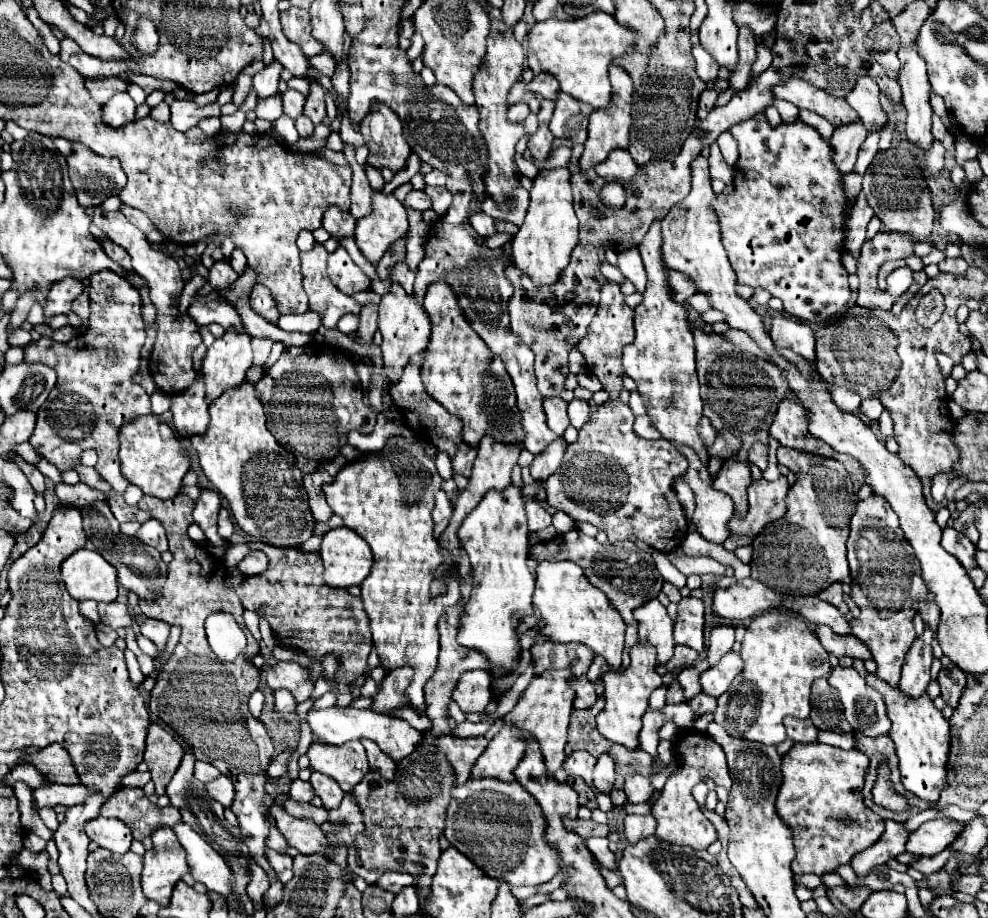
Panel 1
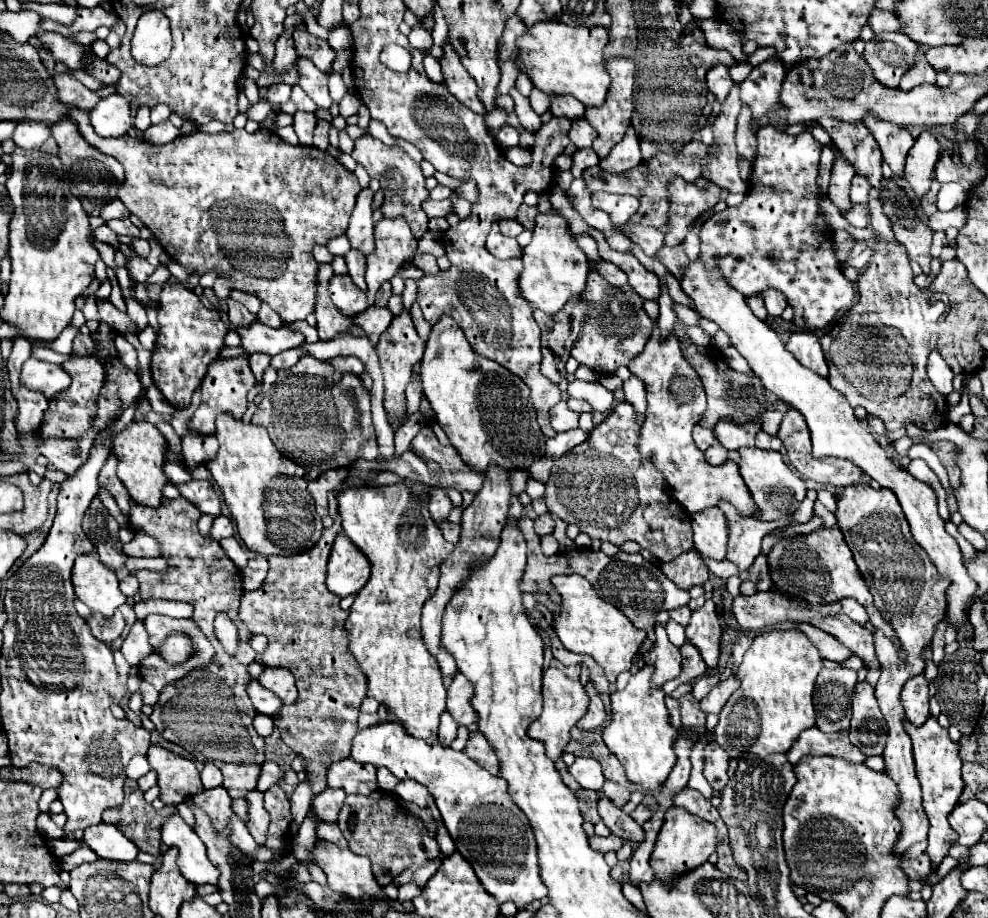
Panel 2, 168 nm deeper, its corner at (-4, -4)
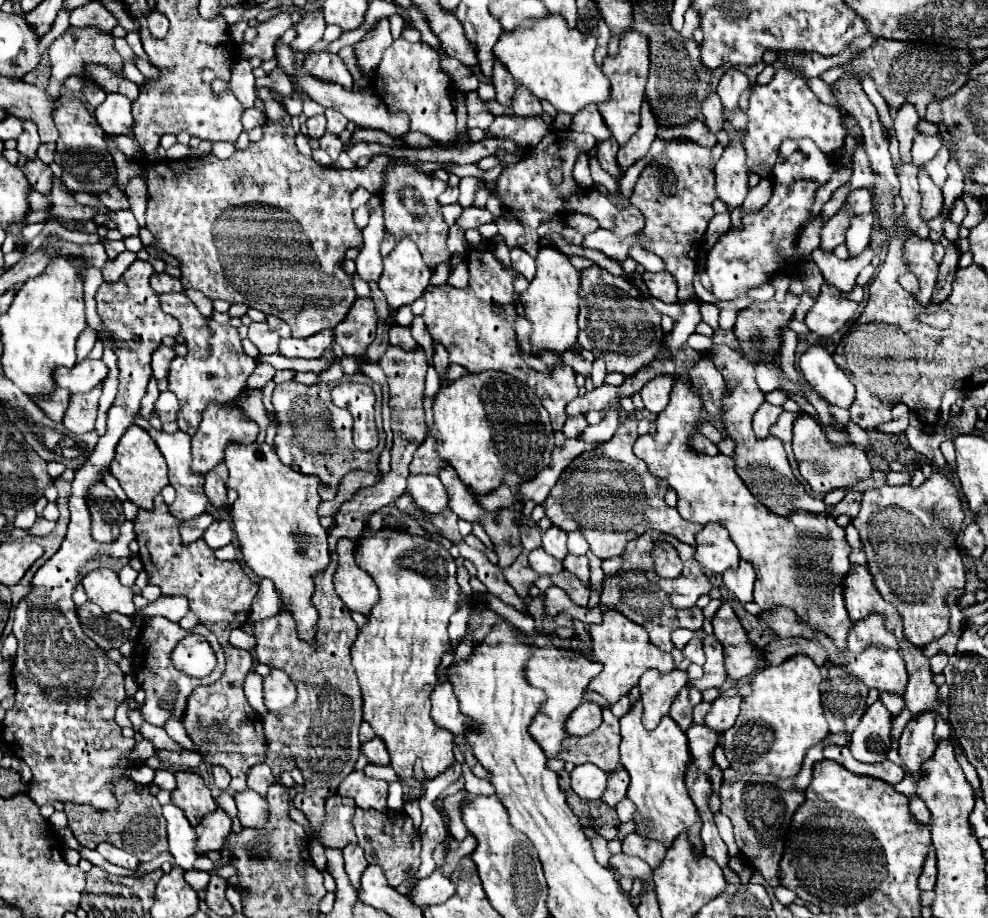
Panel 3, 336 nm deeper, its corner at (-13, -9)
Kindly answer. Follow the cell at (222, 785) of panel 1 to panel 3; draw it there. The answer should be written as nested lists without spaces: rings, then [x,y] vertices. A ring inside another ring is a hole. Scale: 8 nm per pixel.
[[[216,810],[202,818],[202,822],[196,826],[196,848],[200,854],[220,850],[224,844],[224,838],[232,830],[232,820],[224,810]]]

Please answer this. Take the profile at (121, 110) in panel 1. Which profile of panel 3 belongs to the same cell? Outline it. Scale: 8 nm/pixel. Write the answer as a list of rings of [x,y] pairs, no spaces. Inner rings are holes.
[[[118,92],[108,94],[106,100],[94,110],[94,116],[106,134],[128,134],[132,130],[130,100]]]

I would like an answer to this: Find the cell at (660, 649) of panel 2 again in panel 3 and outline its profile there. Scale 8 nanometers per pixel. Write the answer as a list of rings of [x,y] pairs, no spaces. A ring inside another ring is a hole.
[[[656,670],[644,672],[640,678],[640,700],[644,706],[642,712],[642,724],[644,728],[652,730],[656,724],[668,714],[672,700],[678,696],[680,688],[688,684],[686,672],[682,670],[672,670],[670,674],[658,674]]]

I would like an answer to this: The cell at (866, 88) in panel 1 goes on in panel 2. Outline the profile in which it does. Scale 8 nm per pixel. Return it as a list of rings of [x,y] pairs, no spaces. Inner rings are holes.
[[[867,111],[863,123],[869,127],[873,137],[877,139],[879,149],[881,149],[883,157],[887,159],[893,175],[903,175],[903,165],[905,165],[907,151],[915,143],[915,137],[911,135],[911,131],[903,125],[887,123],[885,119],[879,119],[877,115],[871,115],[871,111]]]

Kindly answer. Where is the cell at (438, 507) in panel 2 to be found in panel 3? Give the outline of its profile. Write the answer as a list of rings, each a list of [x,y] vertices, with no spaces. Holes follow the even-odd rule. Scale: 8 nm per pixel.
[[[410,474],[406,492],[410,492],[414,502],[420,508],[424,508],[426,512],[436,514],[436,512],[448,508],[448,496],[446,496],[446,490],[438,476],[430,476],[430,474],[412,476]]]

